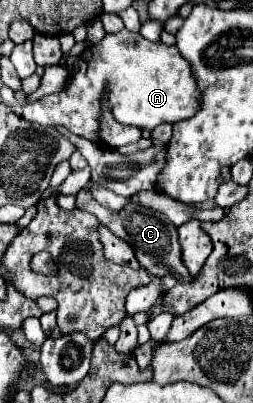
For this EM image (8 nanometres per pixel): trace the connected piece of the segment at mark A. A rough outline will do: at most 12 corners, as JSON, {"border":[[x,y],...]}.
{"border":[[128,30],[22,118],[96,142],[102,100],[154,130],[200,110],[176,46]]}

